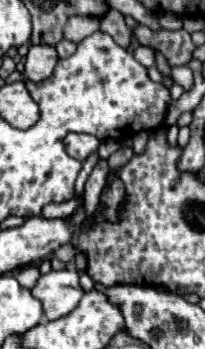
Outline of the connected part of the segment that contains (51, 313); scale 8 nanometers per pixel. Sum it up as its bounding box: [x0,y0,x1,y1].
[32,270,84,320]

